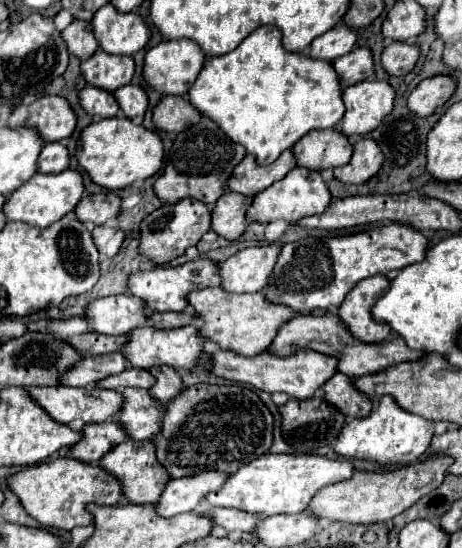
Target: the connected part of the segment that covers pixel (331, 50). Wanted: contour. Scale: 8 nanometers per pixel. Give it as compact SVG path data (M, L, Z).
M337 24L335 28L331 28L329 32L317 36L311 46L307 48L307 56L309 58L315 58L315 60L327 60L327 62L333 62L335 58L347 54L353 50L355 46L355 32L345 26L345 24Z

